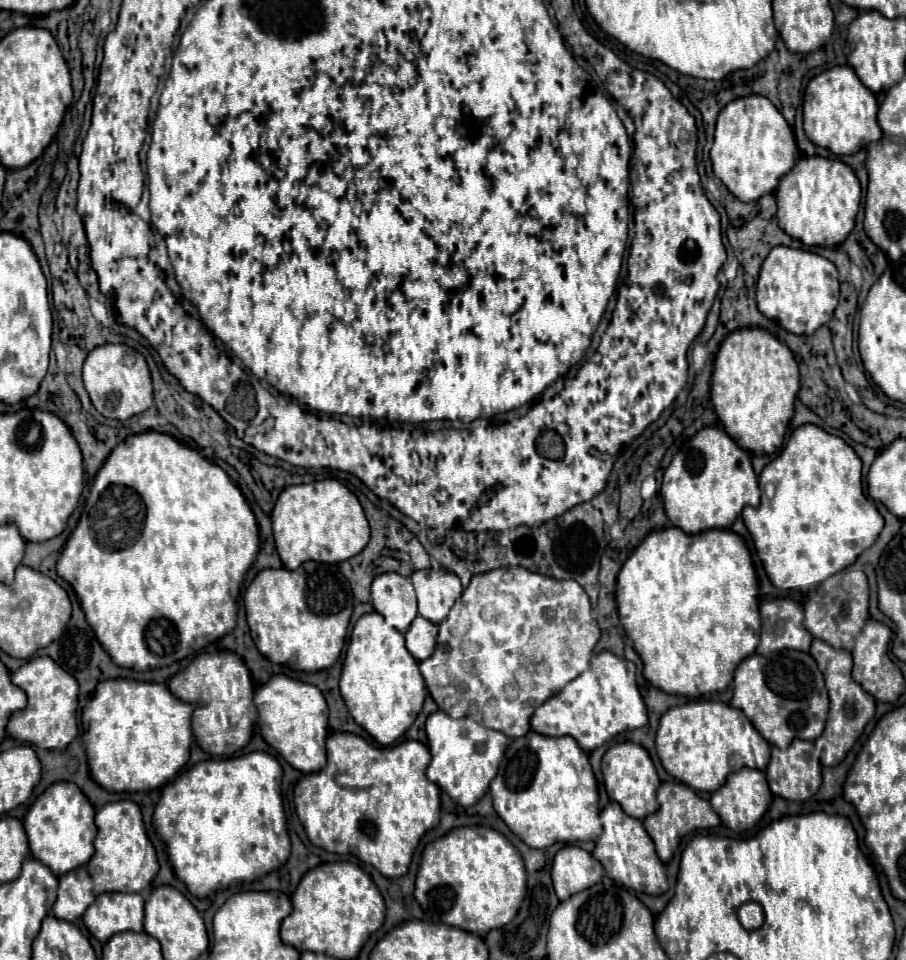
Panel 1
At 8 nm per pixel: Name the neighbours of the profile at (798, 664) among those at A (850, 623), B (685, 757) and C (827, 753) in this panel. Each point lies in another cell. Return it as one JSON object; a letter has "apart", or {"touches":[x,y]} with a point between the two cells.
{"A":"apart","B":{"touches":[751,723]},"C":{"touches":[820,671]}}

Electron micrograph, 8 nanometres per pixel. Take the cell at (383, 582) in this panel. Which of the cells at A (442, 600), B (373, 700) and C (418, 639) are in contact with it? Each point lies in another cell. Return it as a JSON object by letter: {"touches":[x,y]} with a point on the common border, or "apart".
{"A":{"touches":[415,594]},"B":{"touches":[387,623]},"C":{"touches":[411,623]}}

